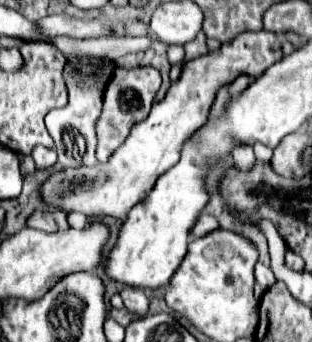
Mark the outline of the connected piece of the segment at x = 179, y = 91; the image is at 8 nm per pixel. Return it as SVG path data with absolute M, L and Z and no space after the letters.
M260 30L242 34L230 44L222 44L222 48L216 52L184 62L180 80L172 82L166 98L156 102L150 116L132 128L126 142L110 156L106 164L98 162L96 166L54 168L48 180L38 188L38 194L48 206L54 206L66 214L82 212L88 218L114 216L124 220L128 210L152 190L156 178L178 162L182 144L206 122L218 88L232 82L240 72L256 78L278 60L282 60L280 38L272 32Z

